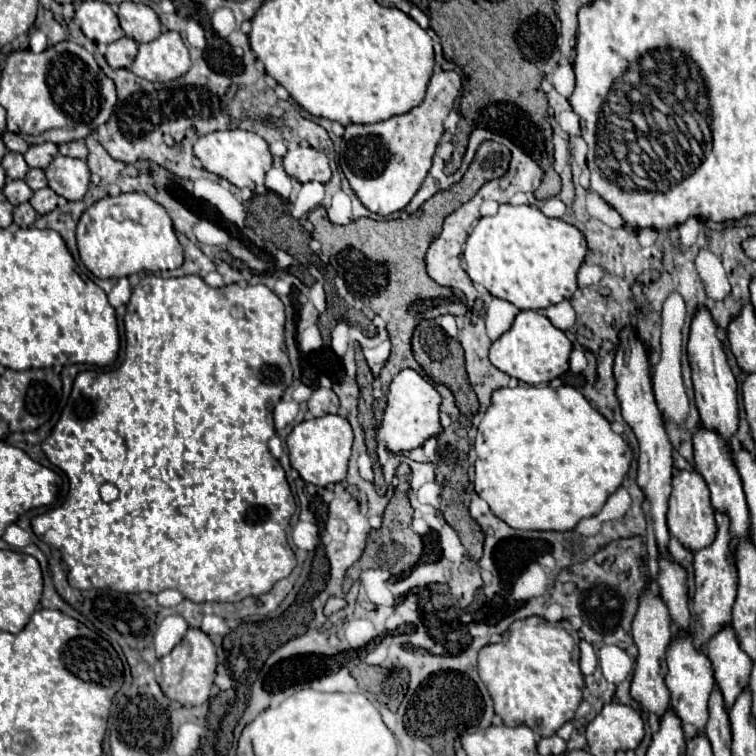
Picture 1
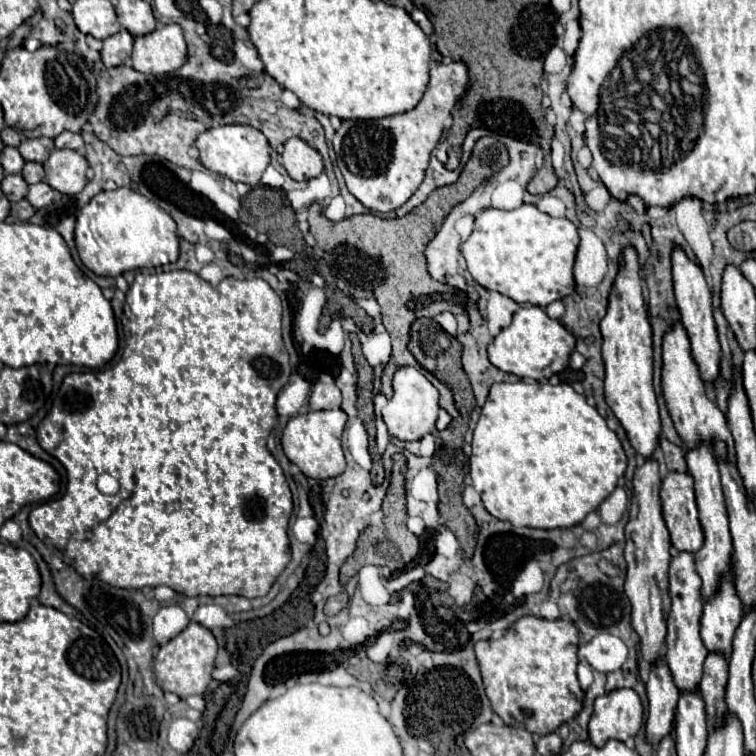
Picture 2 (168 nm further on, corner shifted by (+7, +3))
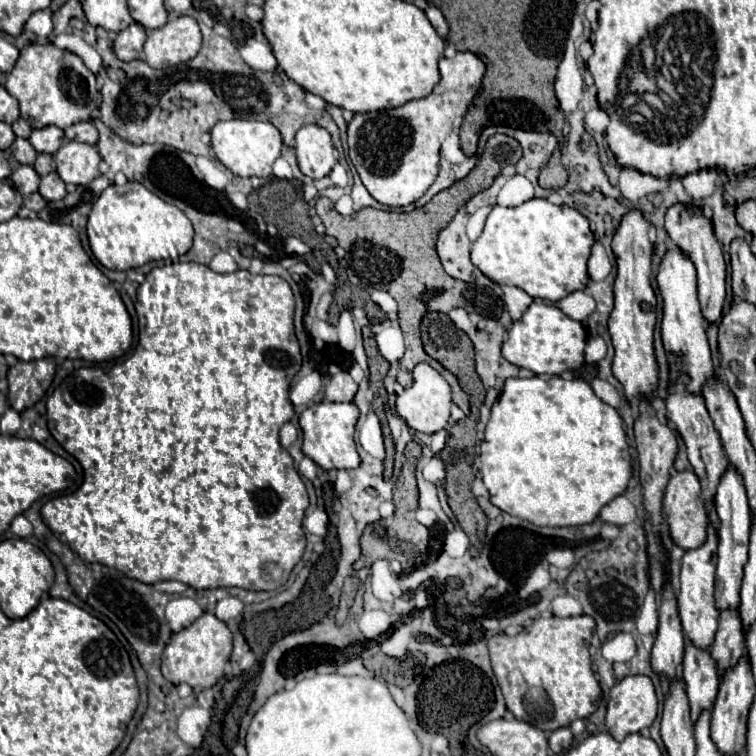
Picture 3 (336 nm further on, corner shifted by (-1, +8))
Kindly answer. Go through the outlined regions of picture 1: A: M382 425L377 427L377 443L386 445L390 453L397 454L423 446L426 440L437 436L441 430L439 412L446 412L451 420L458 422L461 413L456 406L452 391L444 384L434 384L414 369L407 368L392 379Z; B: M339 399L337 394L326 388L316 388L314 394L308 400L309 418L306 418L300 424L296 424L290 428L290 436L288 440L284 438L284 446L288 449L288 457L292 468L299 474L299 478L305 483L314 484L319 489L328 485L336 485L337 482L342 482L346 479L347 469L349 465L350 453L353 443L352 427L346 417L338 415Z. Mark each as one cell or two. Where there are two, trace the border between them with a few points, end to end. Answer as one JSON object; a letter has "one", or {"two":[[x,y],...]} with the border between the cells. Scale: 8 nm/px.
{"A":{"two":[[435,384],[434,387],[440,396],[439,411]]},"B":{"two":[[337,413],[323,415],[309,417]]}}

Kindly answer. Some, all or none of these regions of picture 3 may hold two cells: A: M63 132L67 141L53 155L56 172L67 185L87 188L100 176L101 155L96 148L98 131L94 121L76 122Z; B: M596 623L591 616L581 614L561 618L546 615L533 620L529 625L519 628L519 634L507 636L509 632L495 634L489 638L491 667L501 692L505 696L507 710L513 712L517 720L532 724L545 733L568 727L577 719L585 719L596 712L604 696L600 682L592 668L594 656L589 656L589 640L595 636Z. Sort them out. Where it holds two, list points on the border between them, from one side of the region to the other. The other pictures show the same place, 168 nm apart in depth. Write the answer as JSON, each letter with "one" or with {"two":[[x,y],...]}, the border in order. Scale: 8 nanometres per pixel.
{"A":{"two":[[67,140],[81,142],[95,145]]},"B":"one"}

